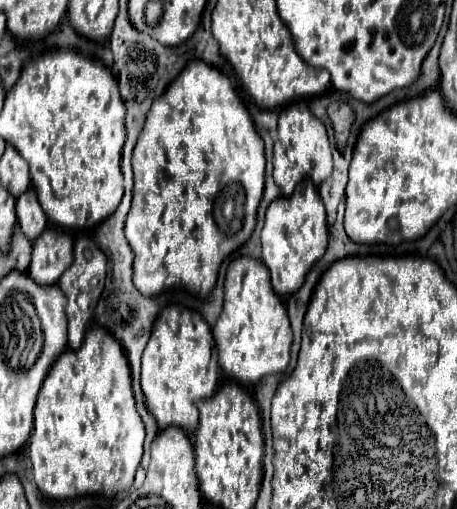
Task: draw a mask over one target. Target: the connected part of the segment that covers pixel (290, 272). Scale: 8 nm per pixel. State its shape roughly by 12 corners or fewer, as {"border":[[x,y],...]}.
{"border":[[309,176],[270,203],[260,239],[278,295],[296,293],[328,245]]}

